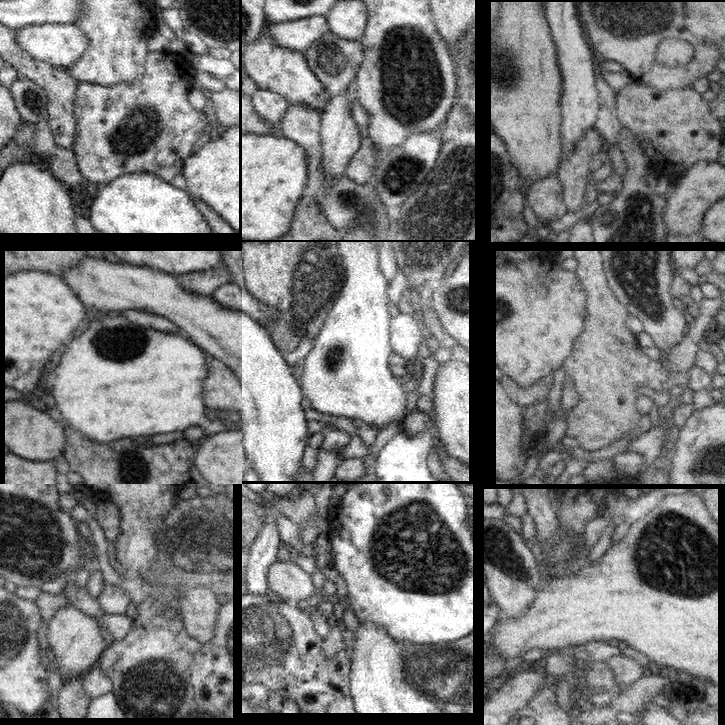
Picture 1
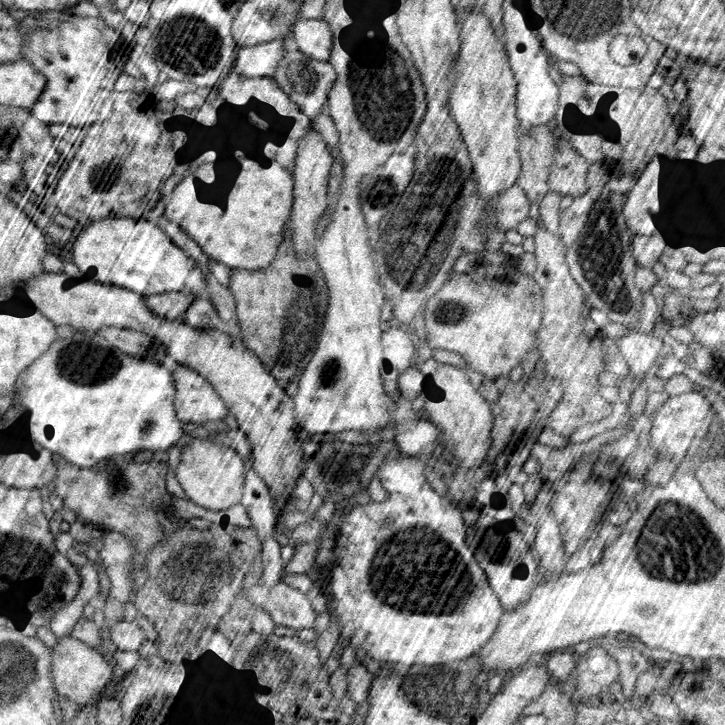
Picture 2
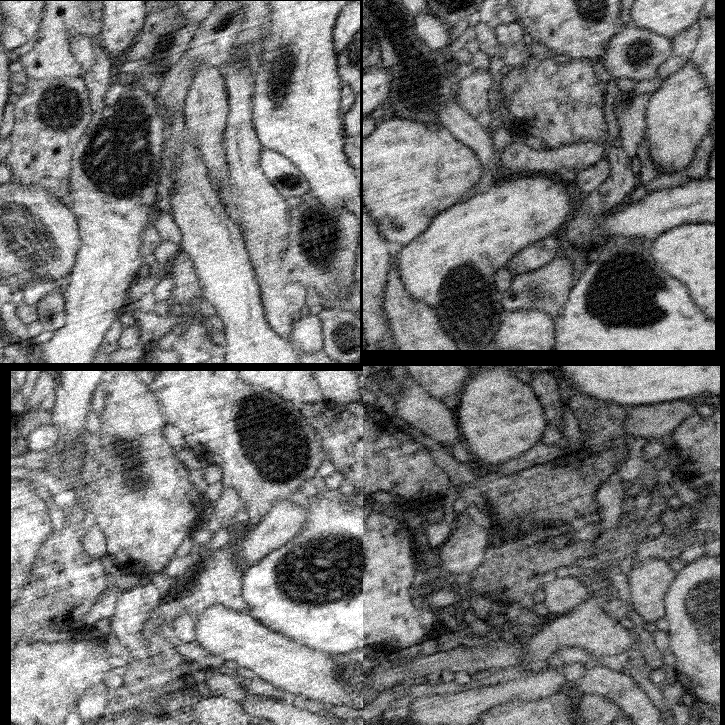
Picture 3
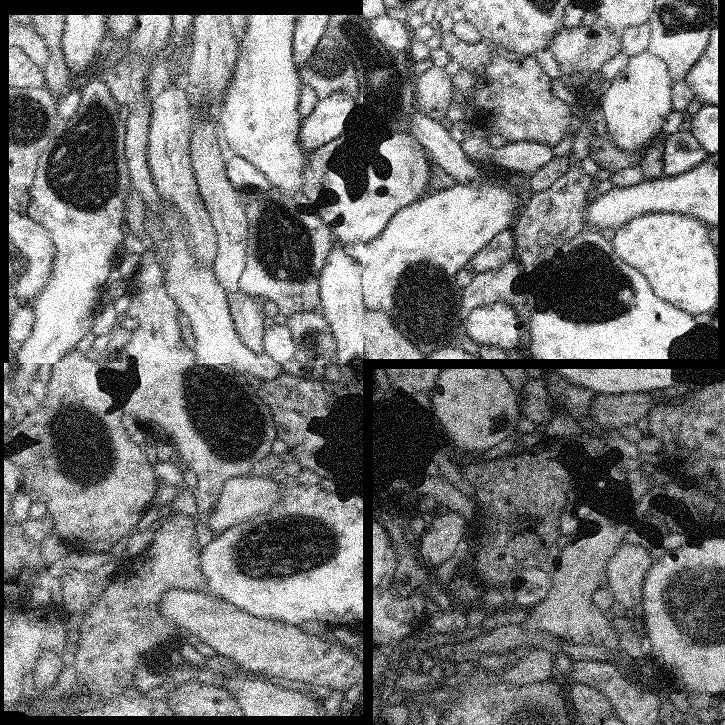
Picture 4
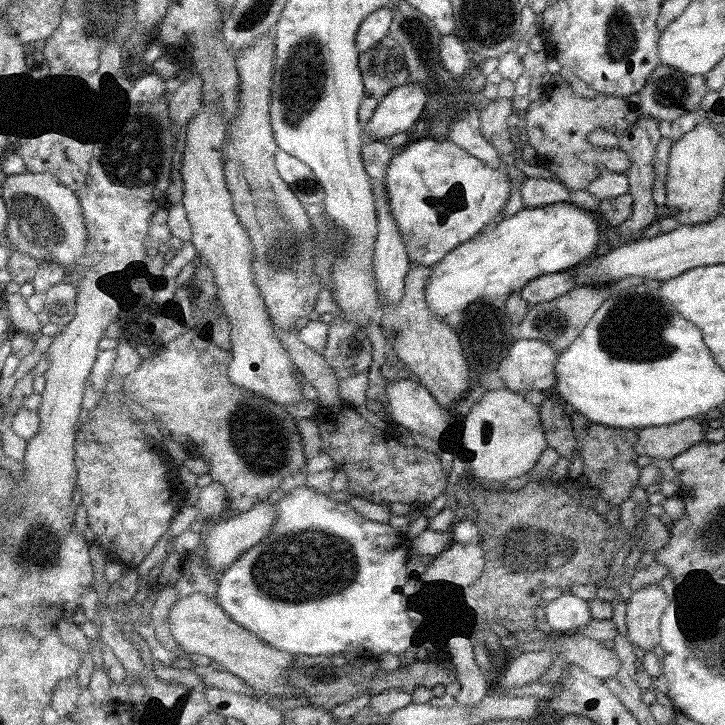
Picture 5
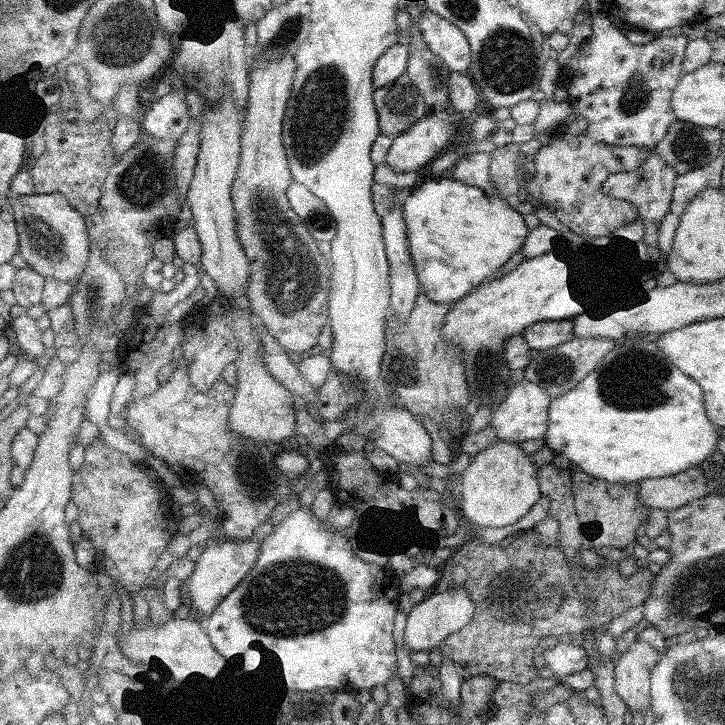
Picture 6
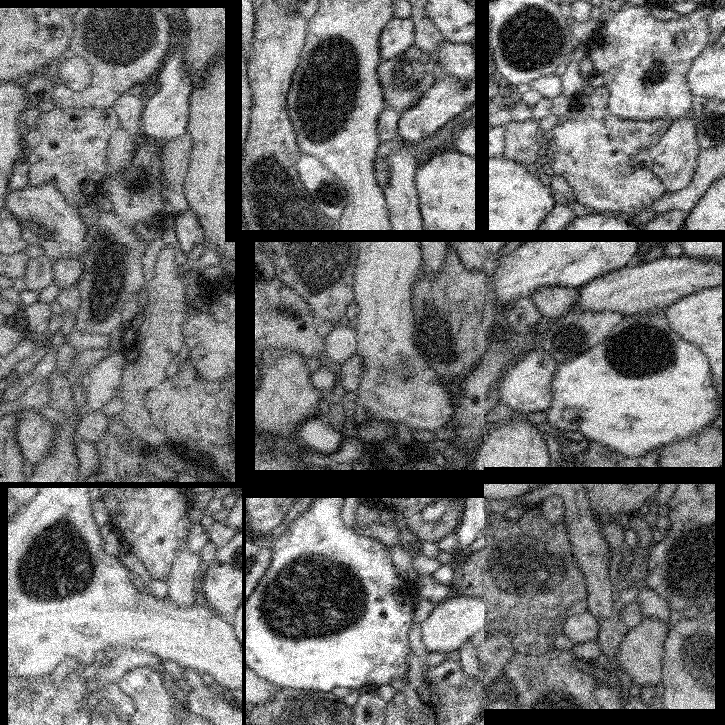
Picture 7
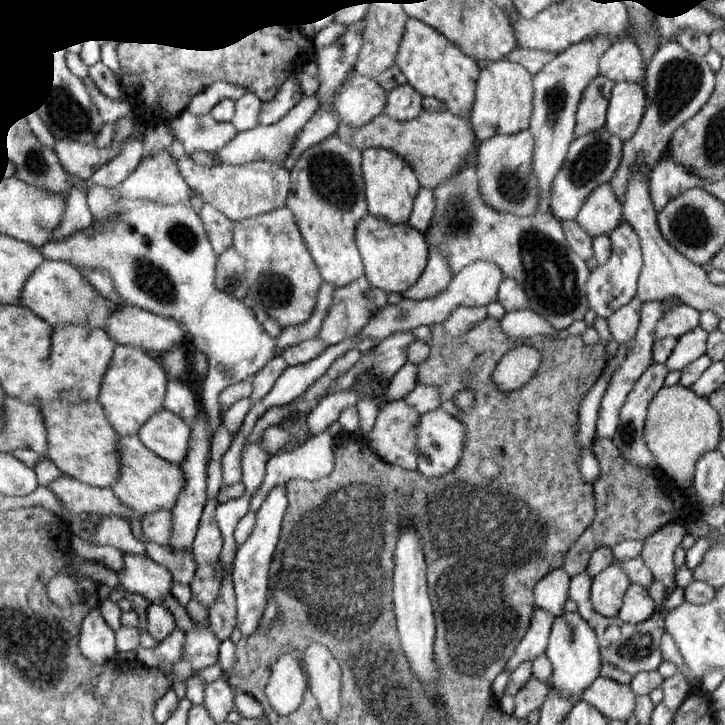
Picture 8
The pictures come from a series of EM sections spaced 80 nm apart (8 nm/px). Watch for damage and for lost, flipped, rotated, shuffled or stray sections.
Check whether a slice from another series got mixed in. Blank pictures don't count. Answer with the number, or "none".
8

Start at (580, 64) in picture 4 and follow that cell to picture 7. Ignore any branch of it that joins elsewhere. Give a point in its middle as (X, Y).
(718, 121)

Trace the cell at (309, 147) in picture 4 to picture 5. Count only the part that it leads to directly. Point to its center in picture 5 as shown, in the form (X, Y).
(405, 106)

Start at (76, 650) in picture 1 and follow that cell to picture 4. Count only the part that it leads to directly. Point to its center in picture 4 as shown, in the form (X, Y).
(626, 570)

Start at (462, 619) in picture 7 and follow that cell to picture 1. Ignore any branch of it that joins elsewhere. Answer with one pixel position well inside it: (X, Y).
(289, 580)

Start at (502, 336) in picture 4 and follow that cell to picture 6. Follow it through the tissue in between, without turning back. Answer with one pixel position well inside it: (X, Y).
(524, 416)

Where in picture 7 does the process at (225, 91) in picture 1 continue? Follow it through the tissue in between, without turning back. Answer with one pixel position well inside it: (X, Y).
(522, 140)

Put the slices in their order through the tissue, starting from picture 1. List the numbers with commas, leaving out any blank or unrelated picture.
1, 2, 7, 6, 5, 3, 4

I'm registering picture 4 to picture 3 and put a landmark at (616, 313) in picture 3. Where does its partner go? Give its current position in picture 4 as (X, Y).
(575, 308)

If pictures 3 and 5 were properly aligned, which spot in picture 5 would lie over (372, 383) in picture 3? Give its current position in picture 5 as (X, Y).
(378, 390)

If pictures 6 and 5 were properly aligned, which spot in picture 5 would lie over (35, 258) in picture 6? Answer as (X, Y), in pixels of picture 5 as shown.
(27, 235)

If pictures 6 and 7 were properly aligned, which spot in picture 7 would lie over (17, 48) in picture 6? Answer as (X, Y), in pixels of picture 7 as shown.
(15, 44)

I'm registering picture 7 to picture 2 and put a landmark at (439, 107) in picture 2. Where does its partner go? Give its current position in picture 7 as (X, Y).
(270, 106)

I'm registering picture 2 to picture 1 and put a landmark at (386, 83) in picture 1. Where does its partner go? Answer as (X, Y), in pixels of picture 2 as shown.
(360, 98)

